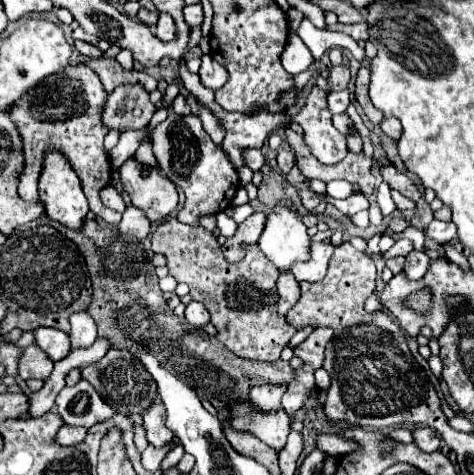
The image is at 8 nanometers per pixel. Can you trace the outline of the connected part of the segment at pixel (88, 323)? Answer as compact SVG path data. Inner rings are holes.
M81 311L81 313L73 313L69 317L69 321L71 321L69 337L71 337L73 349L93 345L93 341L97 339L97 325L95 325L93 317L87 311Z

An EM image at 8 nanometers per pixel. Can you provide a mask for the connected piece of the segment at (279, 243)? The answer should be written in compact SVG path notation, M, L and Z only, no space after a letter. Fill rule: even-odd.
M277 205L267 217L259 237L259 247L265 257L279 269L289 271L299 261L309 261L309 235L295 211Z

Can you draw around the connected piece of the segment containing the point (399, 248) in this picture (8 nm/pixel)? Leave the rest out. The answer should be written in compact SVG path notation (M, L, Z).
M399 237L397 241L395 241L395 245L391 247L391 251L387 251L387 257L397 257L397 255L409 255L413 251L413 243L409 241L409 239L403 239L403 237Z

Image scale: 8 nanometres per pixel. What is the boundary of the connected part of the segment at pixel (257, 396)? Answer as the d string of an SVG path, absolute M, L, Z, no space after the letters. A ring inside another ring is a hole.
M261 383L255 385L249 393L251 405L261 409L263 413L271 413L271 409L283 409L281 407L281 397L285 393L283 385L273 385L273 383Z

